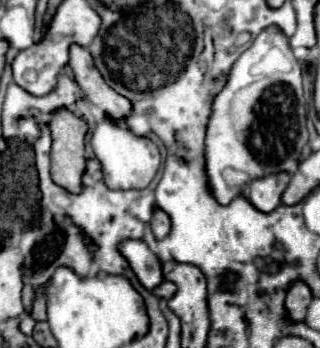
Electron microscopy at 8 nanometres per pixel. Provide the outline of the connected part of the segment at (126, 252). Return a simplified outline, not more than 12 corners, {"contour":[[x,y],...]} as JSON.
{"contour":[[126,240],[126,256],[146,290],[162,284],[162,264],[144,240]]}

